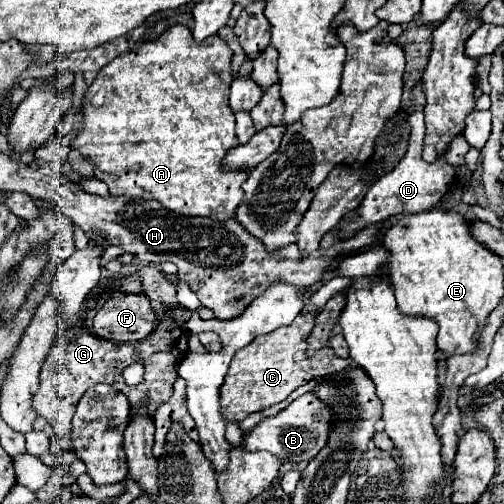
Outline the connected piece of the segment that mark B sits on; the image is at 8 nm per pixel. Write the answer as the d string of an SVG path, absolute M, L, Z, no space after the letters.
M303 394L279 414L269 416L261 420L261 424L257 424L255 428L243 432L241 444L237 448L245 452L267 450L279 456L283 462L291 462L293 468L303 470L307 462L327 444L327 434L329 434L329 414L325 406L315 398L315 394Z

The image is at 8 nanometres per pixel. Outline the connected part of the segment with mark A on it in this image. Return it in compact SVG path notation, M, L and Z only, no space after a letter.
M171 26L157 40L141 44L127 56L119 56L105 64L85 96L85 126L73 140L77 148L95 168L95 178L109 186L111 196L135 196L157 200L163 208L181 216L207 216L219 222L235 218L237 206L243 202L239 180L247 180L247 170L225 170L223 158L229 148L238 145L235 116L229 106L229 84L233 50L215 36L207 42L193 42L187 26Z

